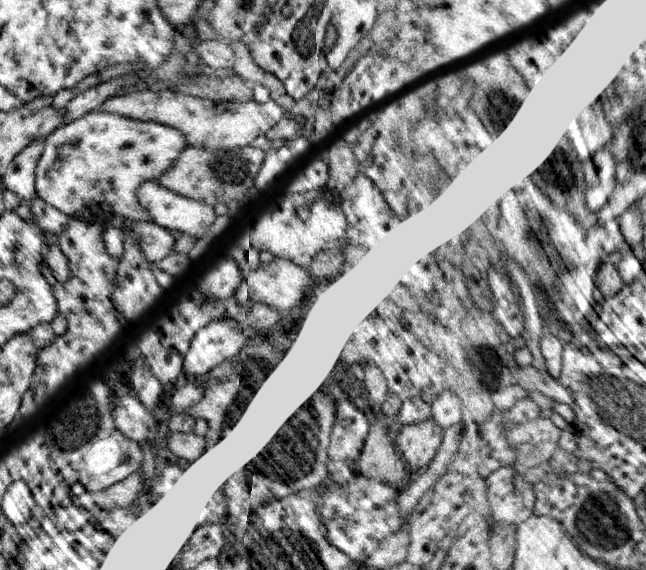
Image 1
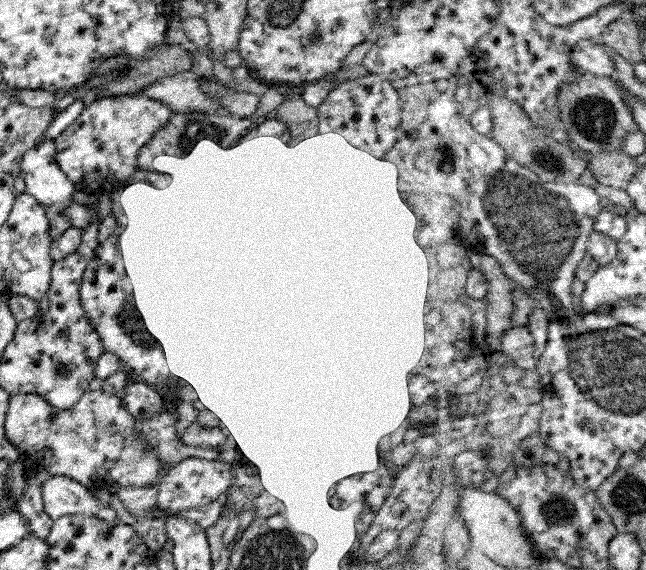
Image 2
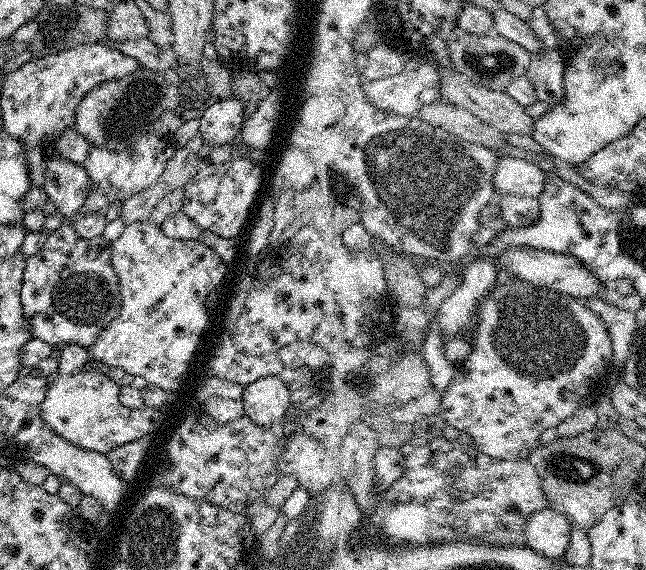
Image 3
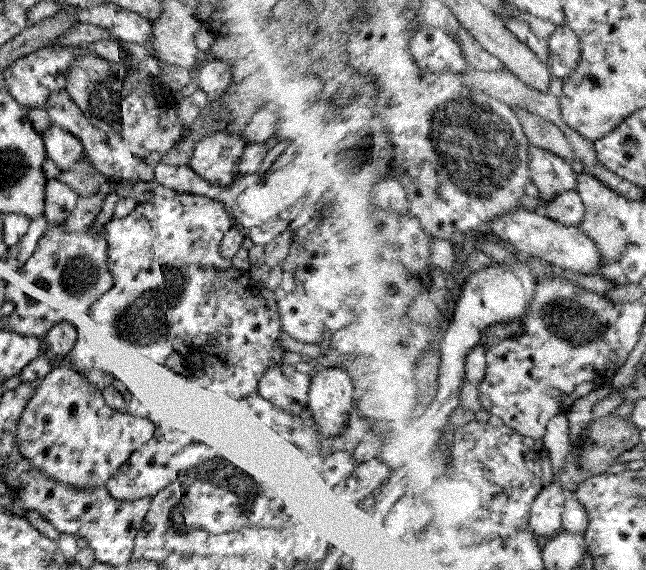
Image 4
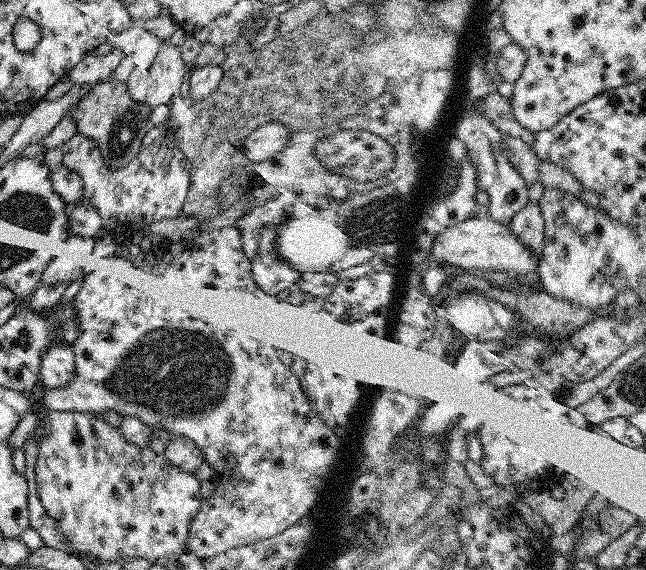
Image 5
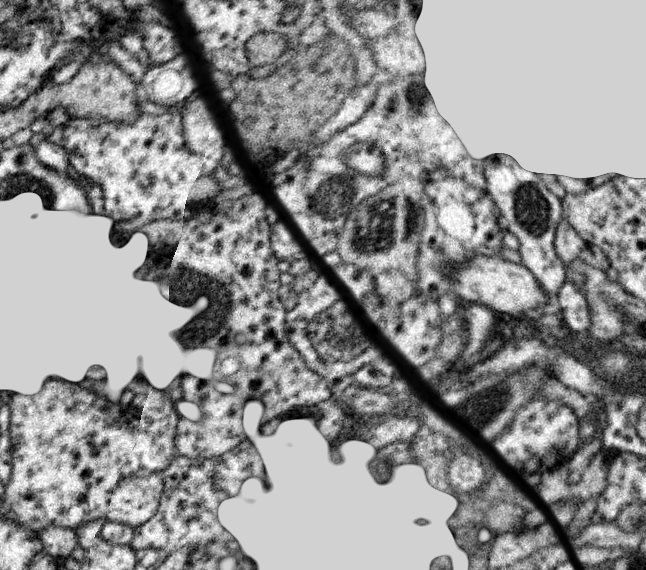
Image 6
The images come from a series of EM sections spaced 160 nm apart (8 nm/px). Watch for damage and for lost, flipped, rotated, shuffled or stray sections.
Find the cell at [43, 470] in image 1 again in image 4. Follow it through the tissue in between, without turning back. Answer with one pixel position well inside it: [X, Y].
[111, 528]

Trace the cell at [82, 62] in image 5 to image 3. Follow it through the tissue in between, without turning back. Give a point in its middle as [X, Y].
[127, 22]

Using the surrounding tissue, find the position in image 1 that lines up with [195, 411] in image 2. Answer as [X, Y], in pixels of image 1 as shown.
[168, 412]

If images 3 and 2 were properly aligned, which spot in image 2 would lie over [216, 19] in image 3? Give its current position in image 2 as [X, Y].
[245, 46]

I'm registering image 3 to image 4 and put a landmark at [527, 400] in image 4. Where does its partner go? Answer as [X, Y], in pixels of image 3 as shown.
[503, 423]

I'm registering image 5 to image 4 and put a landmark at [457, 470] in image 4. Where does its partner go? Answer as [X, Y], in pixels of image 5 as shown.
[458, 542]

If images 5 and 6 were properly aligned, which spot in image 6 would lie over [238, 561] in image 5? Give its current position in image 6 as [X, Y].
[200, 473]

